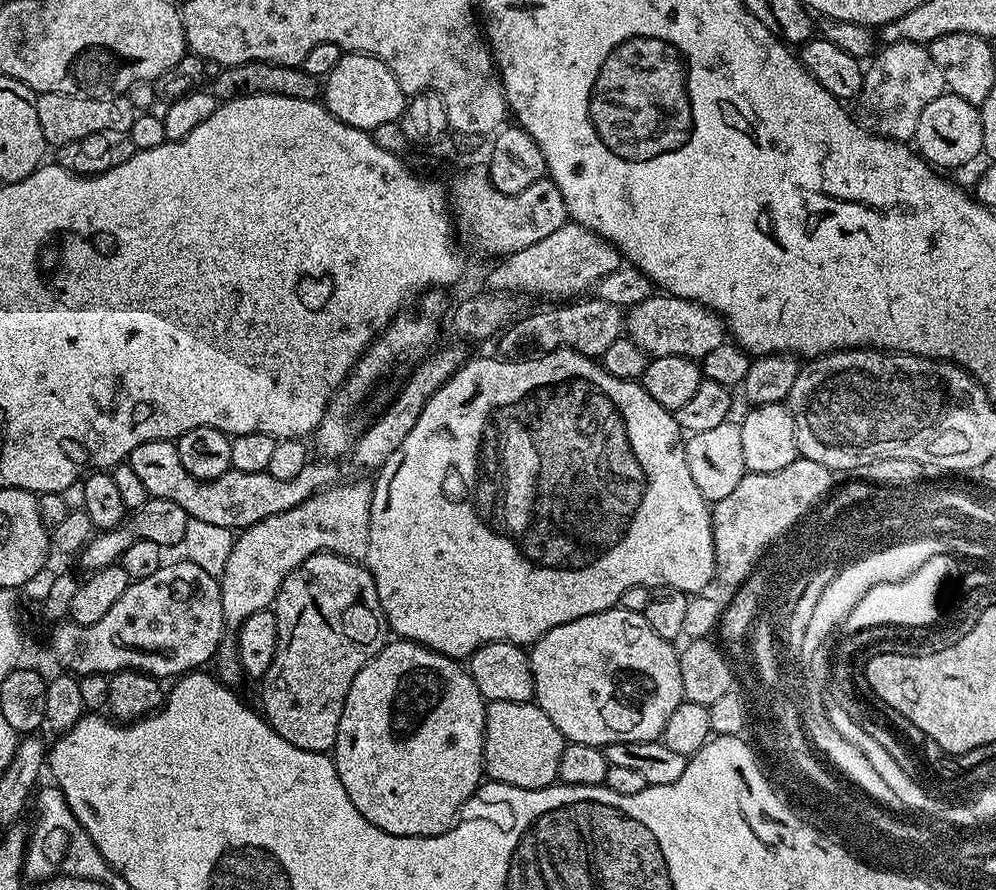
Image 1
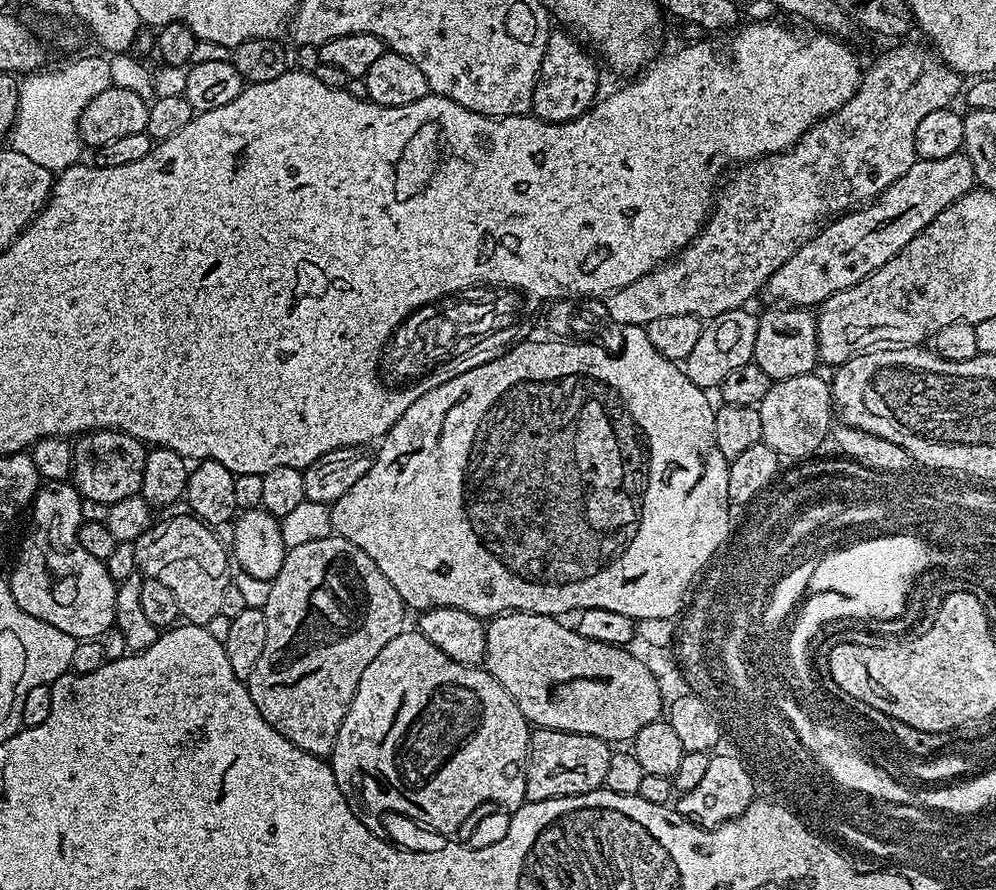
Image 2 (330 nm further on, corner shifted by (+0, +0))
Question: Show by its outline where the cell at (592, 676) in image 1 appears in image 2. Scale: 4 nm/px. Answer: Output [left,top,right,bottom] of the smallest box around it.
[483,612,666,742]

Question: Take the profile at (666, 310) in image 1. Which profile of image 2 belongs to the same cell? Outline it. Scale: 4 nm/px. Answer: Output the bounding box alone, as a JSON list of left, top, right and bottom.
[763,151,976,309]

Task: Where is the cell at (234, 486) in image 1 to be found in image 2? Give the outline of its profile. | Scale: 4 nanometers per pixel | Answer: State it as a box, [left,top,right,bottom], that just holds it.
[71,432,148,504]

